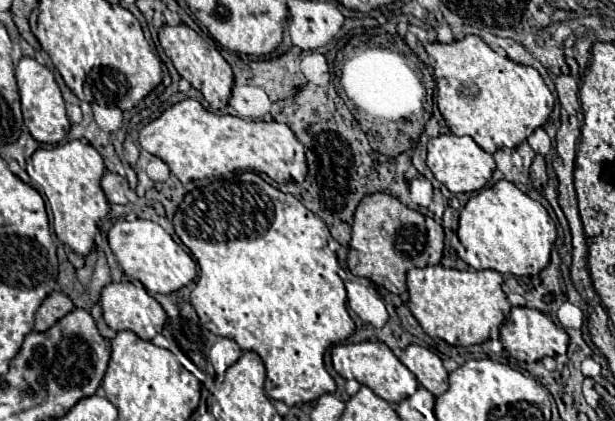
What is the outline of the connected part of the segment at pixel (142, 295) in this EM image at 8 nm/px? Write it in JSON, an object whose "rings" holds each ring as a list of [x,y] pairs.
{"rings":[[[131,281],[109,283],[107,287],[103,287],[99,303],[101,303],[101,309],[103,309],[105,323],[115,331],[131,329],[137,337],[151,341],[163,329],[163,323],[165,323],[163,307],[143,287],[137,287]]]}

